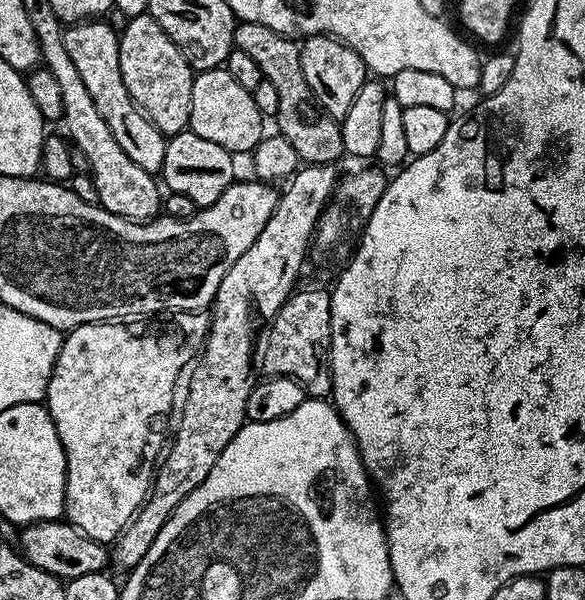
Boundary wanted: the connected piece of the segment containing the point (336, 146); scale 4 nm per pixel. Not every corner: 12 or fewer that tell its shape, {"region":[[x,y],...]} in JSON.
{"region":[[233,29],[279,94],[276,131],[301,164],[346,155],[338,117],[307,86],[298,41]]}

